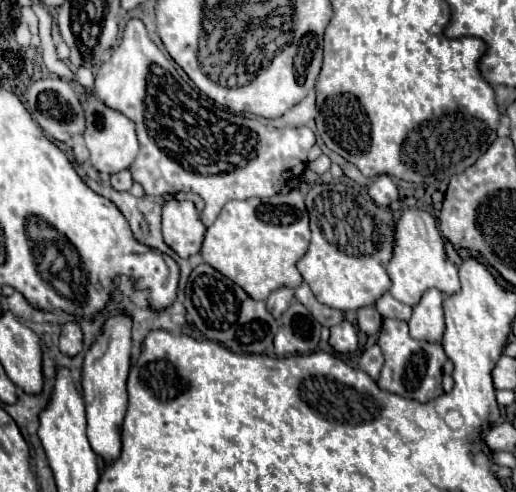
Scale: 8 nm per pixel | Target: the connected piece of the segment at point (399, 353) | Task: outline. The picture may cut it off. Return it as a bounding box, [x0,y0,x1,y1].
[377,320,447,402]

